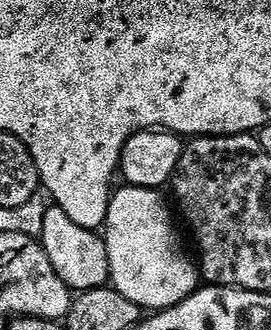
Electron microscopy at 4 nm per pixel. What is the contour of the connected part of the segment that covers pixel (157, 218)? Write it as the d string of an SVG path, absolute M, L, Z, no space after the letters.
M122 185L120 187L121 191L116 193L114 193L112 195L112 197L110 197L109 199L109 207L107 208L107 220L105 221L104 227L103 227L103 237L105 240L105 247L107 248L107 260L109 261L109 282L111 283L112 289L114 290L118 290L120 292L120 294L122 294L123 296L127 296L127 300L131 300L131 304L135 304L136 306L141 307L142 311L145 312L156 312L159 310L166 310L167 308L171 308L172 306L174 306L175 304L179 304L180 302L182 302L183 300L187 300L187 296L191 296L193 294L193 291L198 289L199 286L199 266L198 263L196 261L194 261L194 259L192 257L189 258L187 255L185 255L185 250L183 247L181 247L181 242L179 239L177 239L177 230L175 227L173 227L173 214L174 211L171 209L170 203L167 201L166 198L166 202L165 203L165 198L164 198L164 193L162 193L161 190L148 190L147 188L135 188L134 186L126 186L126 185Z

